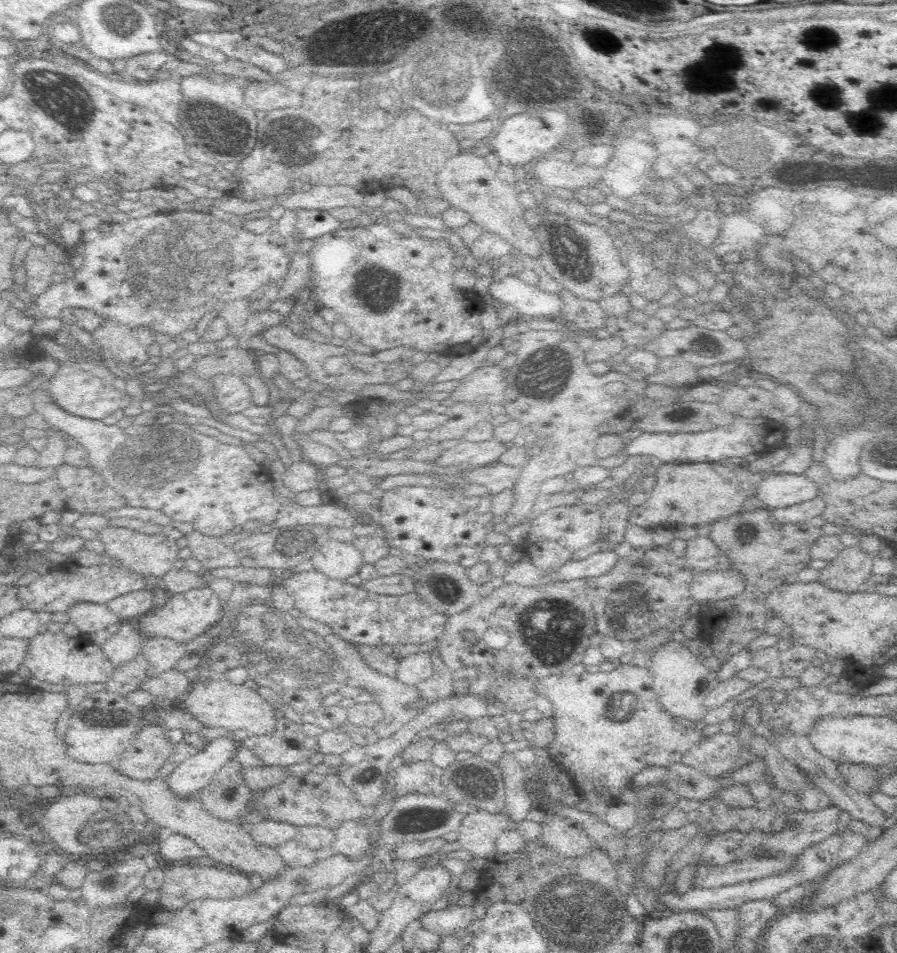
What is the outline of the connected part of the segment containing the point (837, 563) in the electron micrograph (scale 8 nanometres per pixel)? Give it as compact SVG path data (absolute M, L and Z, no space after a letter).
M848 548L820 570L817 581L826 588L844 593L860 590L860 584L872 572L872 558L862 548Z

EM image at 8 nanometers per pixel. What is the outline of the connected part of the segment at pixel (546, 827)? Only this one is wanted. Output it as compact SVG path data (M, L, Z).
M562 815L552 816L542 824L542 840L562 856L584 856L596 847L581 825L570 822L568 817L562 818Z

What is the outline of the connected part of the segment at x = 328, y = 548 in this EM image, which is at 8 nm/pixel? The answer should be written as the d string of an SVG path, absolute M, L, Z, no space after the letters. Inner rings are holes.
M321 535L316 538L326 540L326 544L314 554L314 564L318 566L316 568L318 572L322 572L328 578L338 578L338 580L344 580L358 573L364 562L362 553L354 548L352 542L344 544L332 539L328 542L328 538Z

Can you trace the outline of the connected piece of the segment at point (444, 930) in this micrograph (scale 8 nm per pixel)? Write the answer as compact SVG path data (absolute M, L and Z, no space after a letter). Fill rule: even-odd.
M466 905L452 906L446 912L442 912L442 910L428 912L424 918L423 927L422 920L420 920L421 928L429 929L433 933L446 937L466 929L470 922L478 919L478 915L474 912L473 905Z

